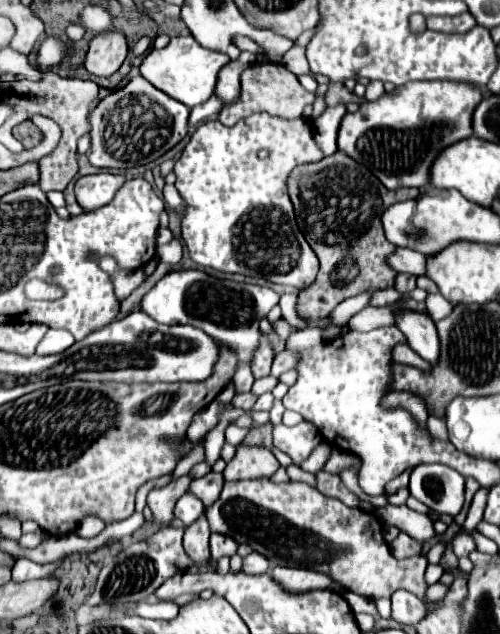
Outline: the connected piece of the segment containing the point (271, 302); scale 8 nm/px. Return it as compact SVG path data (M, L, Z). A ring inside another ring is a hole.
M174 270L142 298L142 310L162 324L192 324L202 328L212 340L228 346L238 356L234 374L236 392L250 392L254 376L250 370L254 350L260 346L260 320L278 304L278 294L266 286L218 280L202 270Z

